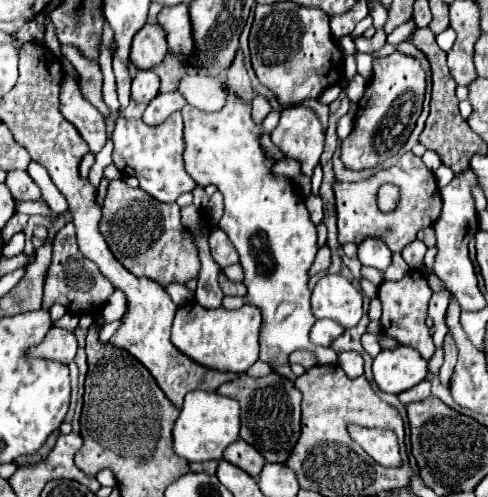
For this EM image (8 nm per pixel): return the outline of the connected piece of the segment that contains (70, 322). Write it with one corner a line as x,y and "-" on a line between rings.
66,312
62,318
54,320
52,326
62,326
62,328
68,328
68,330
74,332
76,326
78,326
78,314
74,314
74,312

